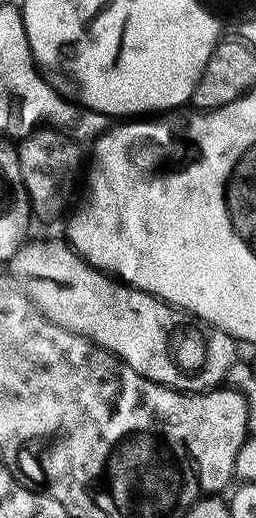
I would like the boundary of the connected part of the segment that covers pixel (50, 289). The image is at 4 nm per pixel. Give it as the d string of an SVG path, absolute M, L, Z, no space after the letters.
M28 240L23 248L17 254L17 262L19 261L19 273L22 284L25 286L25 292L28 297L34 301L35 305L43 312L43 314L53 323L57 323L61 327L65 327L74 333L80 333L82 337L88 337L95 345L99 345L102 349L107 349L113 356L120 357L125 364L133 367L133 371L137 371L137 375L141 375L150 381L156 381L162 385L169 386L170 389L181 389L184 393L201 393L204 389L214 389L222 386L226 379L226 372L229 367L237 360L237 342L234 337L230 337L224 329L219 329L215 325L208 325L206 321L200 321L193 313L188 313L186 309L181 309L162 301L160 297L154 297L151 293L146 293L140 289L134 289L132 285L125 285L122 281L116 279L112 274L104 273L95 265L91 265L86 261L82 253L78 253L71 244L66 240L60 241L34 241Z

